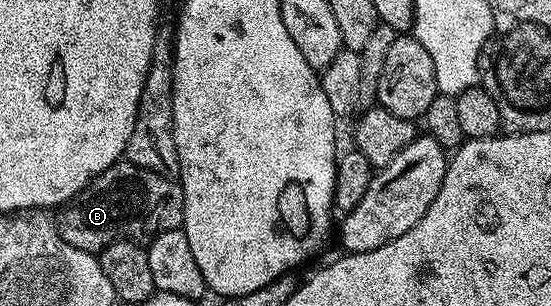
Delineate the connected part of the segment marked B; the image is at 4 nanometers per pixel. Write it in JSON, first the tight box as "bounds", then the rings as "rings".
{"bounds":[54,162,184,254],"rings":[[[120,162],[109,166],[109,170],[105,170],[97,178],[93,178],[74,198],[62,205],[58,209],[54,221],[61,238],[65,242],[69,242],[69,246],[77,246],[77,250],[98,254],[102,252],[105,246],[109,246],[118,240],[139,242],[144,238],[156,236],[156,234],[165,230],[182,228],[184,210],[183,188],[179,185],[178,179],[158,176],[149,170],[139,168],[136,164]]]}

